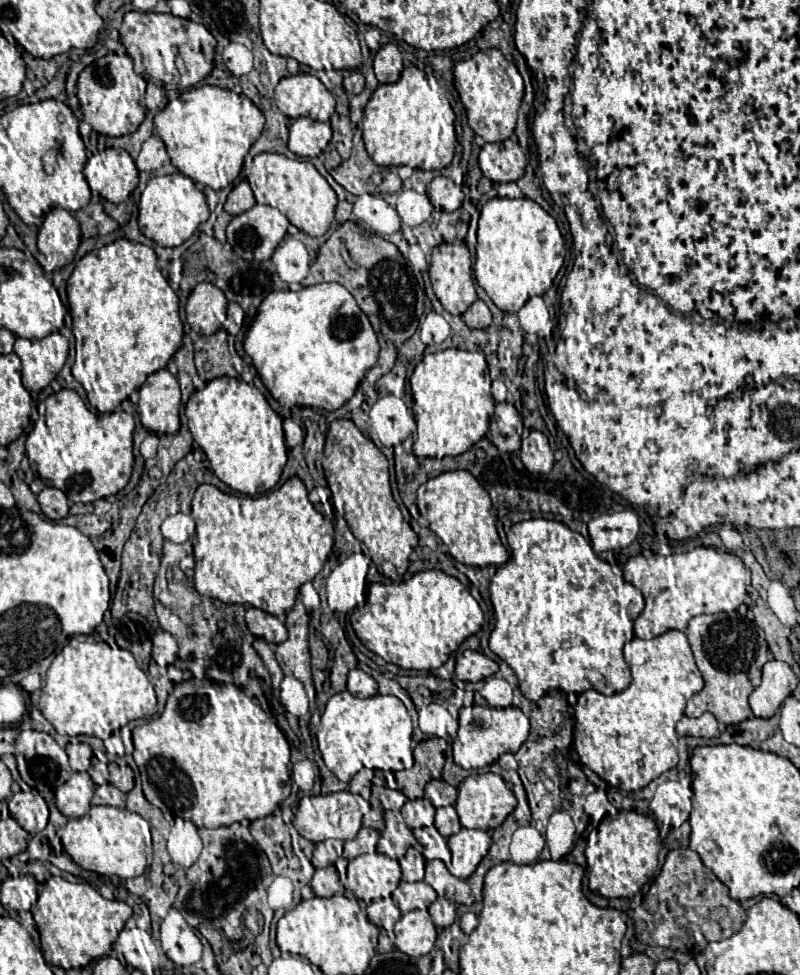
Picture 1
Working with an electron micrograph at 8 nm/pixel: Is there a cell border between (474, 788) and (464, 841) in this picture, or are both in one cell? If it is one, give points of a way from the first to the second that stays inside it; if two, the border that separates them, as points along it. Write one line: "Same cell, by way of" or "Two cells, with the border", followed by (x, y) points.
Two cells, with the border (462, 827), (468, 829), (481, 829), (491, 832)

